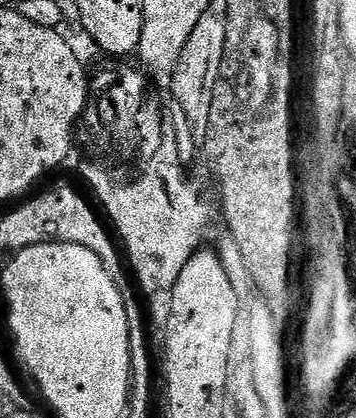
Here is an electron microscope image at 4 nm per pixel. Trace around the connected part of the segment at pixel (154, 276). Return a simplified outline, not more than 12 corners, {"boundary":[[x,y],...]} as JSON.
{"boundary":[[178,135],[136,187],[92,177],[146,293],[203,248]]}

